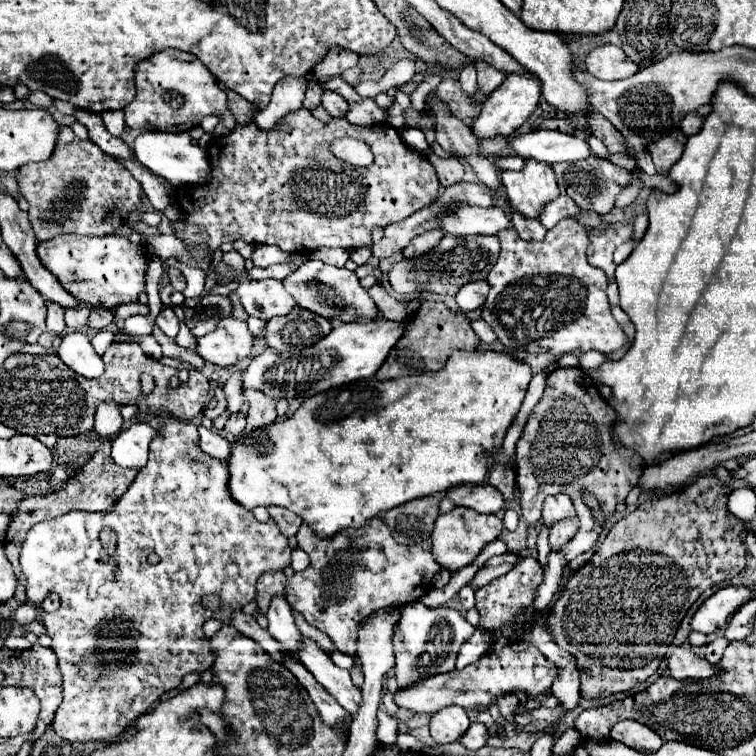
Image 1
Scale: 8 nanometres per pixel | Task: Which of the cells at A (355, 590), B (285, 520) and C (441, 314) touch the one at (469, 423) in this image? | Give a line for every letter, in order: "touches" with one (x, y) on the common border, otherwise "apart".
A: touches (339, 532)
B: touches (288, 510)
C: touches (426, 371)

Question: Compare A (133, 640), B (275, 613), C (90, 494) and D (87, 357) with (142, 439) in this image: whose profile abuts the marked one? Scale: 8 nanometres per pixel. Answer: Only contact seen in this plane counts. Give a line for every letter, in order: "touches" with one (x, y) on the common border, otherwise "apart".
A: touches (147, 451)
B: apart
C: touches (119, 464)
D: apart

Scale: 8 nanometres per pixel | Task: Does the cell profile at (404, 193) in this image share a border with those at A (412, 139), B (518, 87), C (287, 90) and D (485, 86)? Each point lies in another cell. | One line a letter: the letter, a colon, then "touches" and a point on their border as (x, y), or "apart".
A: touches (409, 146)
B: apart
C: touches (276, 123)
D: apart

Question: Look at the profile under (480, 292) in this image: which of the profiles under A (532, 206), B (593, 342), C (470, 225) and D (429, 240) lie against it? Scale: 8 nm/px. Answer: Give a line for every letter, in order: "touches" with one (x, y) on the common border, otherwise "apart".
A: apart
B: touches (487, 294)
C: apart
D: apart

